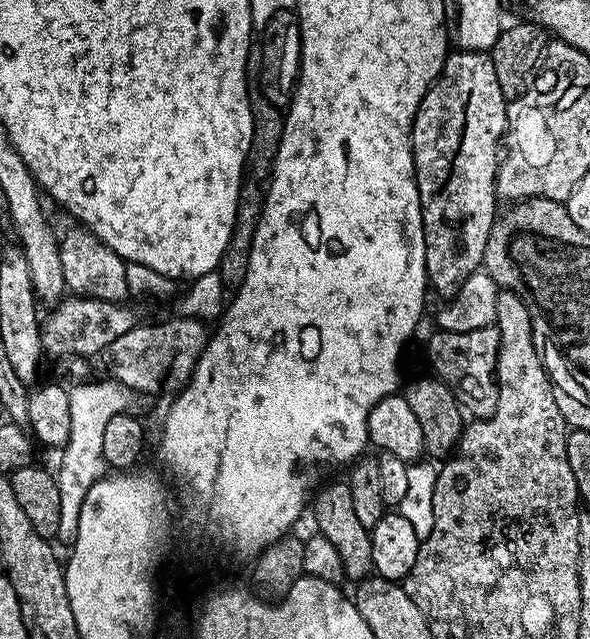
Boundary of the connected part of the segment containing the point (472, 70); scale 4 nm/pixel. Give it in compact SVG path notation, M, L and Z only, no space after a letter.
M457 49L449 53L444 61L444 71L440 77L433 82L426 92L426 96L420 101L420 106L416 110L416 116L412 120L412 155L416 165L416 183L420 193L420 207L422 208L422 224L424 225L424 247L426 248L426 272L428 273L428 284L433 291L437 290L441 294L441 299L447 300L455 296L470 280L470 276L481 269L484 253L486 252L486 240L490 240L492 225L498 221L498 210L496 214L496 202L498 195L496 192L496 171L498 169L498 159L502 154L502 139L505 137L508 128L508 102L505 99L502 88L498 88L498 72L494 72L494 64L487 53L479 50Z

